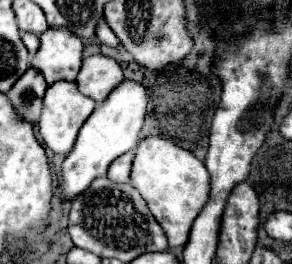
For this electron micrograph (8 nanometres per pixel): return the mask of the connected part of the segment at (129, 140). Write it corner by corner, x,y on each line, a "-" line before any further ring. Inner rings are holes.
126,80
120,84
120,88
112,92
112,96
108,96
106,102
96,106
96,110
80,128
72,152
62,162
62,180
58,182
60,202
72,202
78,194
82,194
92,184
94,178
106,176
110,164
118,156
130,152
138,144
140,128
146,118
146,104
148,104
146,88
138,82

